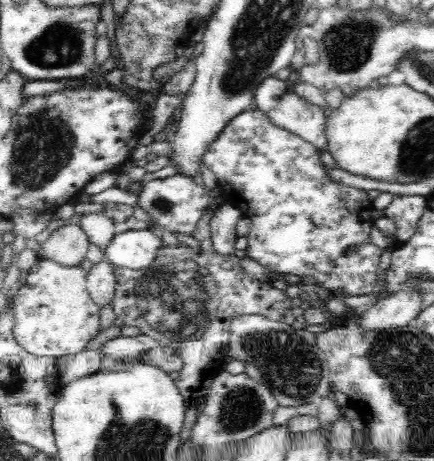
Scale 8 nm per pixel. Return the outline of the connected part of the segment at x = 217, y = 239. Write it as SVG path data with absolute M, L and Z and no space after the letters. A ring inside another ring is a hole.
M224 203L215 209L213 217L209 221L211 231L211 243L213 251L219 256L235 256L245 258L246 250L235 249L235 240L238 238L236 234L239 221L243 217L243 212L237 209L232 203Z

